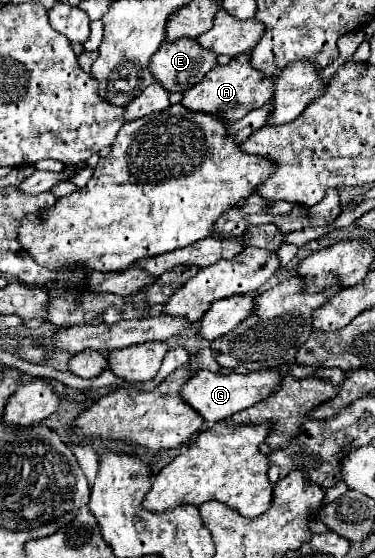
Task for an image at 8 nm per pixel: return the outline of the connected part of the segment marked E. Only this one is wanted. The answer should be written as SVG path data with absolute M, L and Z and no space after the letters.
M179 37L177 41L163 41L149 65L153 77L171 93L185 93L201 83L205 73L217 65L217 55L201 49L197 39Z

